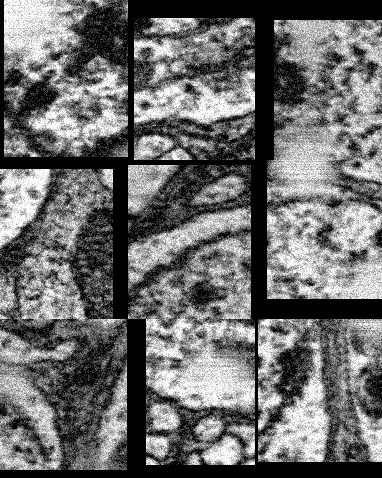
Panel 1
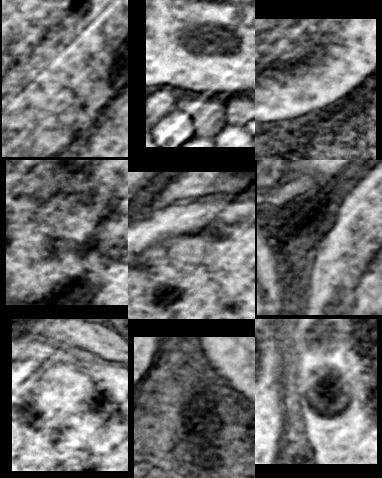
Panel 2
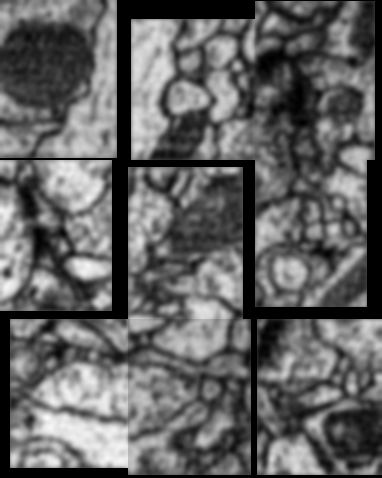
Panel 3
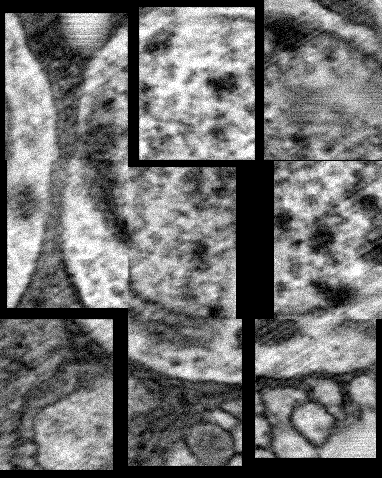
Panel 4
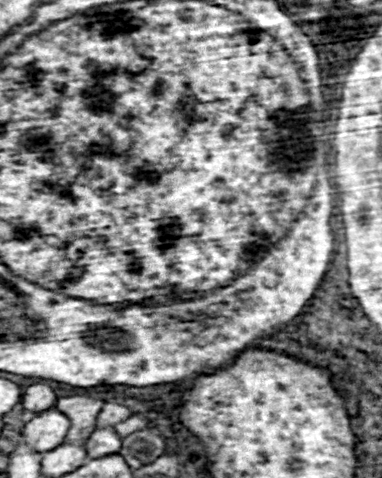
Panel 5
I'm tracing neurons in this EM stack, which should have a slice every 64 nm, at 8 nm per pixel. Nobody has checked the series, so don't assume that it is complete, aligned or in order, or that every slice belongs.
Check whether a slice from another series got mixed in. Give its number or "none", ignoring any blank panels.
3

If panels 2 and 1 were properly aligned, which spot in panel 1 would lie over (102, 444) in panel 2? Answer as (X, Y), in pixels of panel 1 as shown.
(4, 447)

